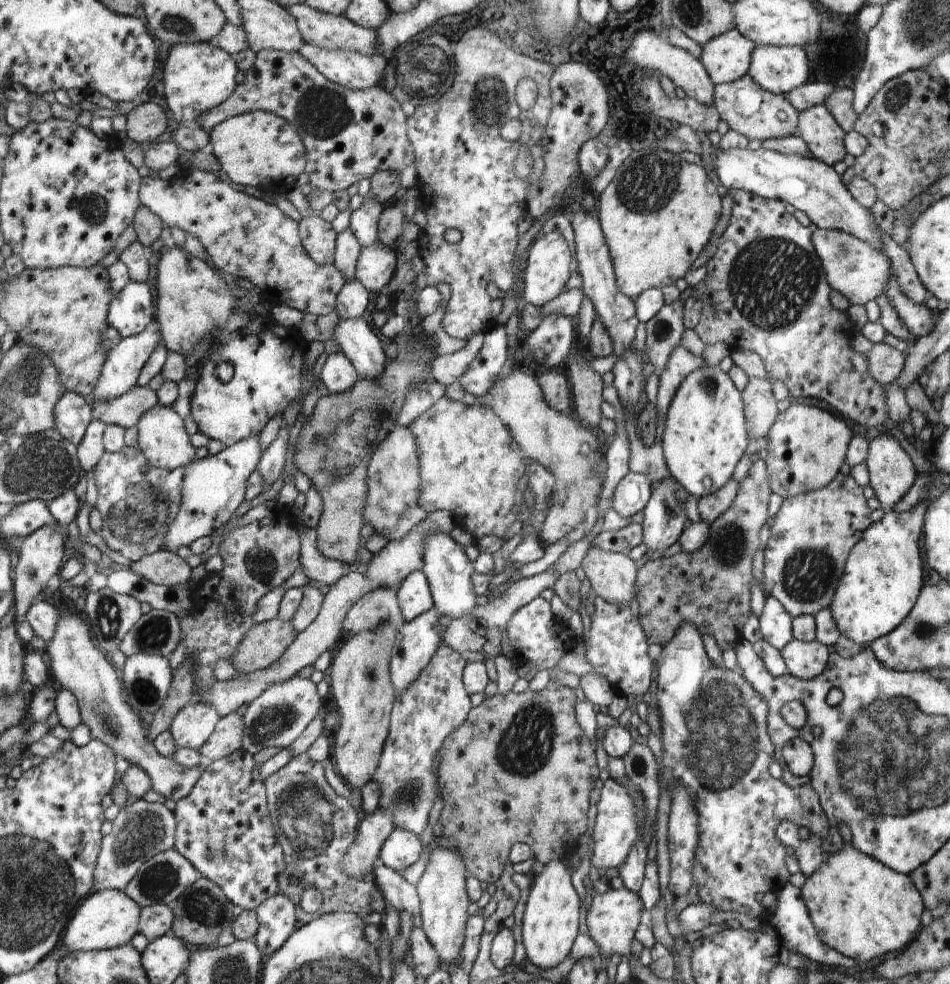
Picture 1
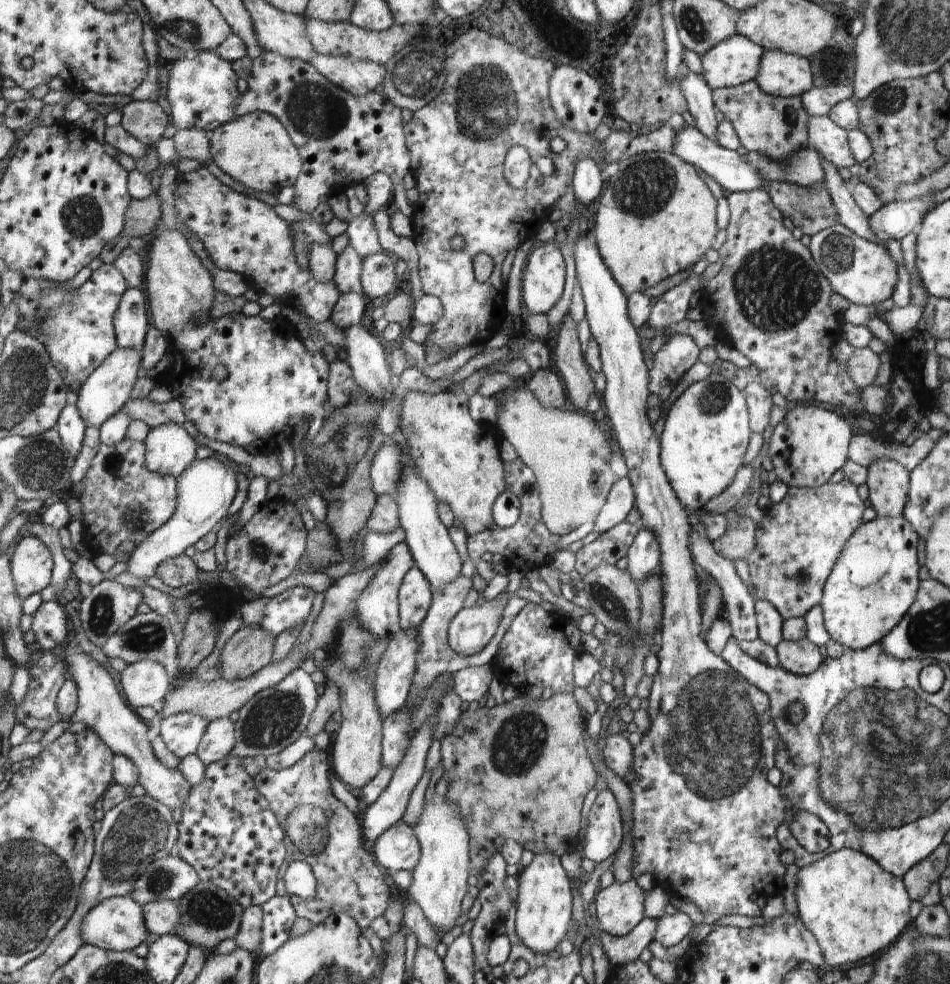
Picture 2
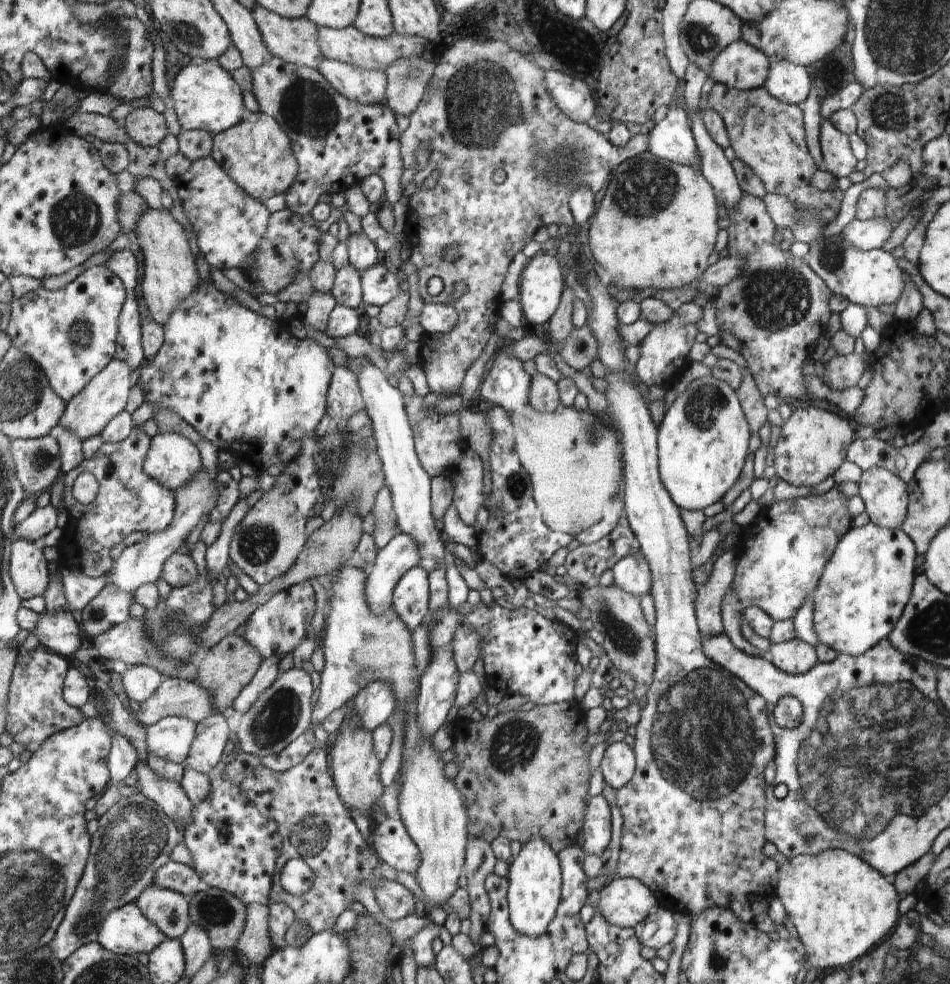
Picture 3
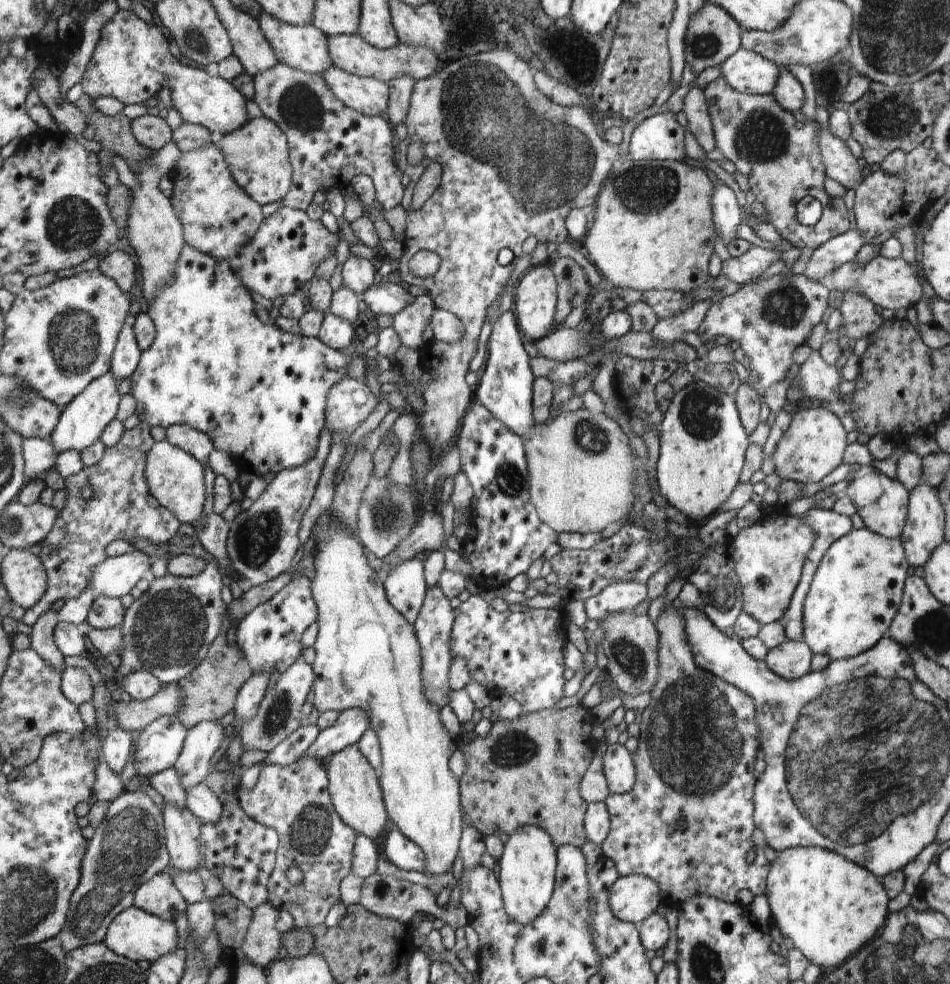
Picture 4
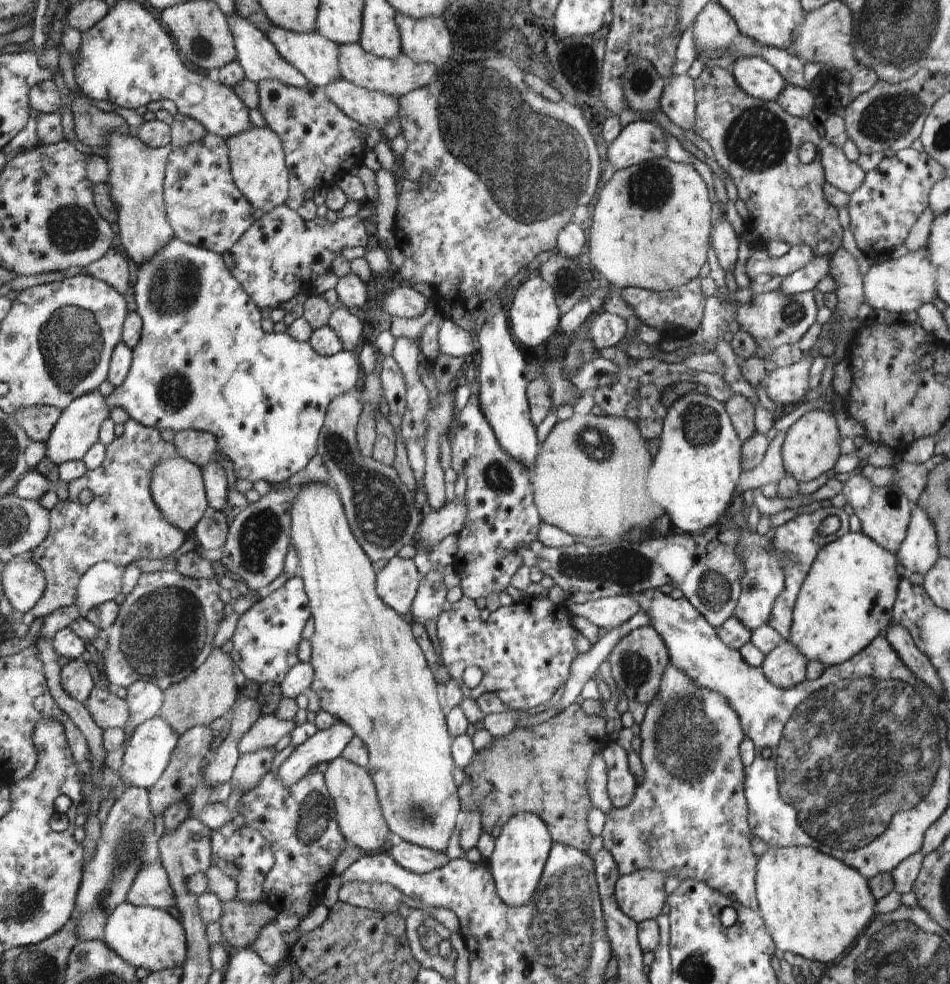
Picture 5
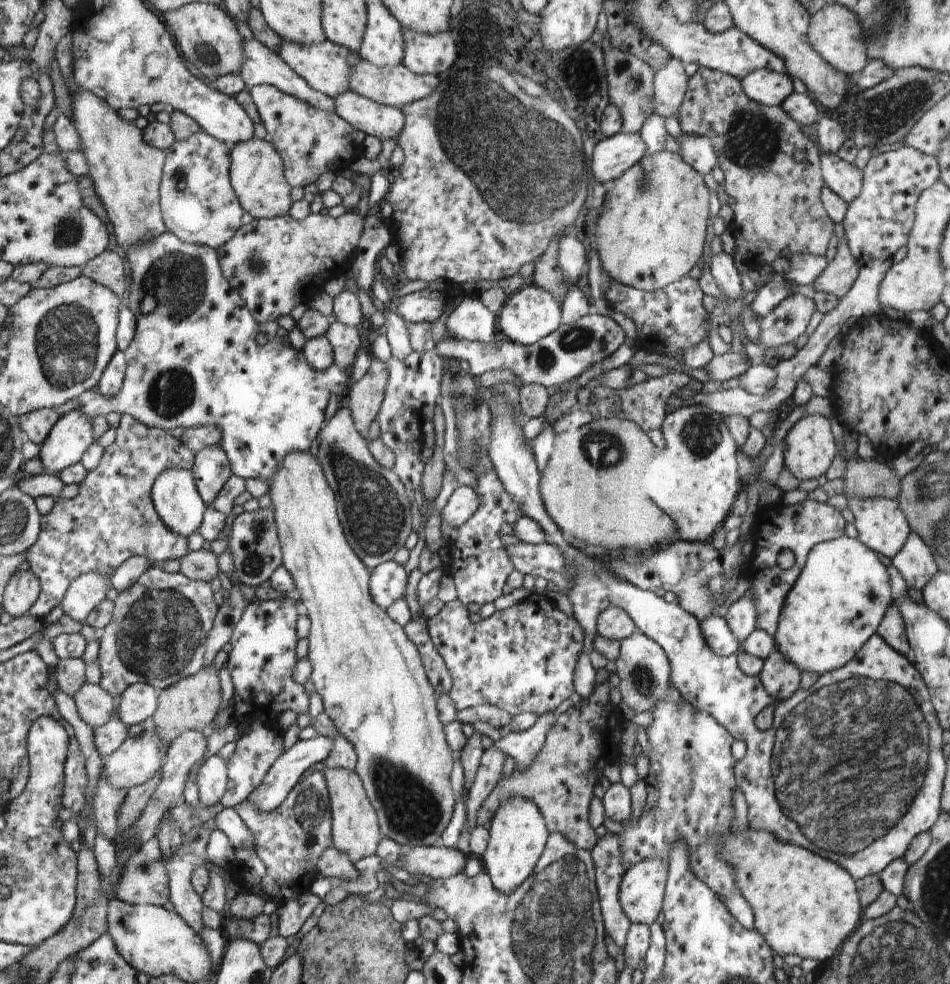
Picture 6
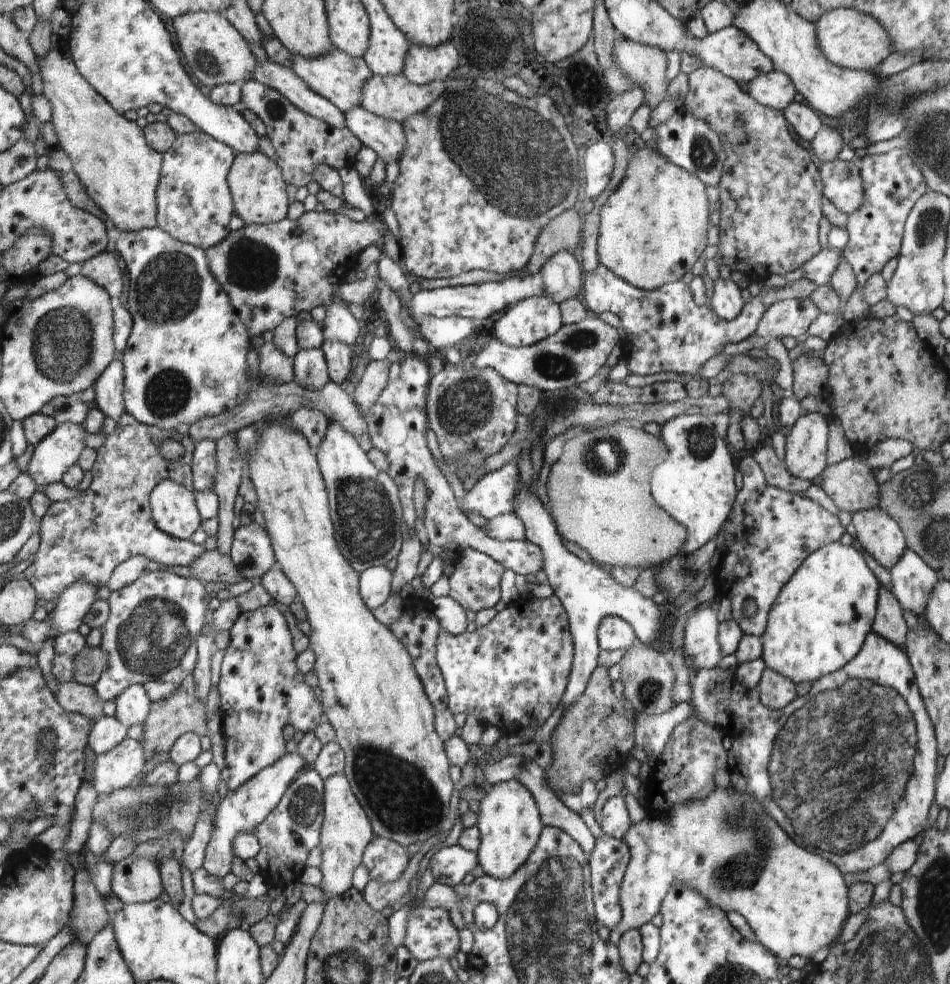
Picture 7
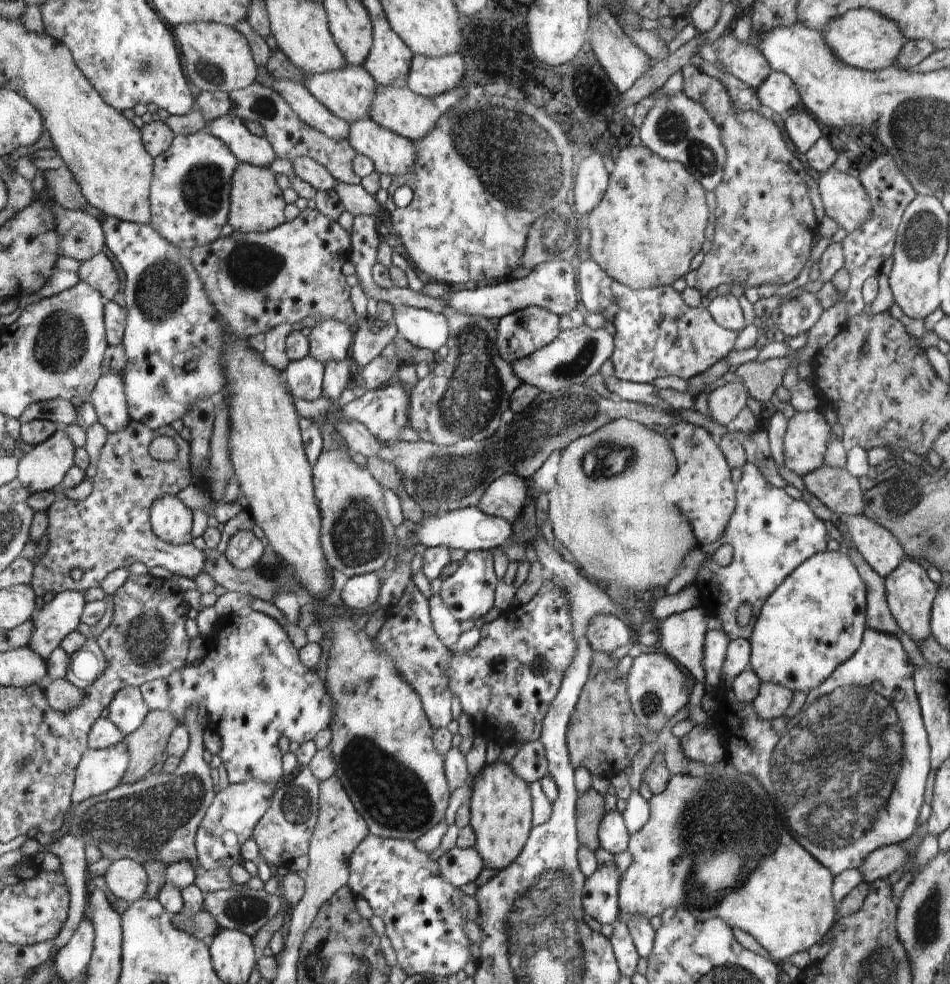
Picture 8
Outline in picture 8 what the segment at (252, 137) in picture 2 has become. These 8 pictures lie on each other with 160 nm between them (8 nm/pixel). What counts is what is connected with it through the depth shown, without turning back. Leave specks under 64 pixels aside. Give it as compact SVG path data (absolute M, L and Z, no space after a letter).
M248 163L237 166L233 172L232 208L230 209L229 223L233 230L239 233L266 233L276 229L284 222L284 206L282 190L276 184L276 176L268 167L255 167Z

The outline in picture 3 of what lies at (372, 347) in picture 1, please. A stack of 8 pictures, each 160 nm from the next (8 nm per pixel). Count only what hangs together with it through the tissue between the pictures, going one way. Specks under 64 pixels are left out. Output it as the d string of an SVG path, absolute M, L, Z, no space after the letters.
M366 358L362 359L363 365L355 371L358 384L365 402L364 412L372 420L373 437L376 443L376 452L383 464L385 485L390 489L393 500L394 520L399 532L409 534L419 546L419 565L428 573L444 565L444 542L434 528L432 518L433 508L430 508L430 477L426 474L420 459L417 457L413 429L408 426L404 404L400 392L390 386L384 378L384 372L375 367Z

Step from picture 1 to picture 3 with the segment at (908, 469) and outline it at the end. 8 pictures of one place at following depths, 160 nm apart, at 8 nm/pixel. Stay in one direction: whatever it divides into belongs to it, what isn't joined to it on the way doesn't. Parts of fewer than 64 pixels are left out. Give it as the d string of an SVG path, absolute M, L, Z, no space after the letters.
M872 467L863 471L858 481L870 523L890 530L900 529L907 517L907 484L887 468Z

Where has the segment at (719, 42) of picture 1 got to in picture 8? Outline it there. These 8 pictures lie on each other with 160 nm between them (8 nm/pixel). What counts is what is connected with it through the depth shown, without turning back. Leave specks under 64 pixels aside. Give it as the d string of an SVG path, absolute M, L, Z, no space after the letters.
M772 70L766 80L756 89L757 96L768 112L786 115L801 101L792 79L783 72Z

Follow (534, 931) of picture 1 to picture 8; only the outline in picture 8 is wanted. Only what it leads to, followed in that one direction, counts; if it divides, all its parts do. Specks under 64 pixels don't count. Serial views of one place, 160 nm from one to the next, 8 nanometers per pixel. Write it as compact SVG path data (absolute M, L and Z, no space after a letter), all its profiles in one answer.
M496 760L493 763L485 764L480 772L479 777L476 777L472 796L468 802L470 813L469 825L475 832L476 845L474 847L485 862L486 868L501 871L517 860L531 831L533 807L531 792L529 784L512 770L512 766L509 763Z

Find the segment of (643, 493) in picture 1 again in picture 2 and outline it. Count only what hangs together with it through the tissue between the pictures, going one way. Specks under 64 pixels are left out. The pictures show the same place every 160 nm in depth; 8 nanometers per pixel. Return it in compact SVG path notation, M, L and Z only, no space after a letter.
M628 476L619 479L609 491L606 503L595 517L594 531L603 534L626 521L629 512L634 508L634 488Z

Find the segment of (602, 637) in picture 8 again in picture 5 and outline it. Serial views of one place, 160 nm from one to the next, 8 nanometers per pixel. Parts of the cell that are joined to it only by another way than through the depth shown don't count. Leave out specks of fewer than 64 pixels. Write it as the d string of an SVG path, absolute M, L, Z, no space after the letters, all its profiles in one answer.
M615 595L582 603L567 602L566 607L572 616L588 619L599 629L620 627L640 611L640 604L634 595Z

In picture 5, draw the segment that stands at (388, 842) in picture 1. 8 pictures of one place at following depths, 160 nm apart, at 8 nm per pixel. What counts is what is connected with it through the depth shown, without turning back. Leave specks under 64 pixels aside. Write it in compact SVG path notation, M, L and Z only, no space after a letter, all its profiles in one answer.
M394 839L388 854L401 868L420 875L436 870L450 861L446 854L438 854L399 839Z

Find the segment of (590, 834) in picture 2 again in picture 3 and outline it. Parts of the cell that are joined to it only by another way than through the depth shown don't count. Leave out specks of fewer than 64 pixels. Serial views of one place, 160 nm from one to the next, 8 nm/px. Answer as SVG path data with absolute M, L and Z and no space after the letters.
M604 794L589 799L580 844L586 854L601 856L615 836L611 832L611 810Z

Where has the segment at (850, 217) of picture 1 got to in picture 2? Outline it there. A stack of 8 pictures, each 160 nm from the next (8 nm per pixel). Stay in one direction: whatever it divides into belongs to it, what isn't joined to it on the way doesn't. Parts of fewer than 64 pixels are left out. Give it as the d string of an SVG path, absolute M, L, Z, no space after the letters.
M686 126L682 130L676 131L674 136L674 148L672 153L676 154L680 160L688 162L700 170L703 170L710 178L713 178L724 190L730 192L752 192L752 190L767 189L770 186L770 180L766 180L754 166L746 160L746 154L740 154L734 150L727 150L706 138L700 130L692 126Z

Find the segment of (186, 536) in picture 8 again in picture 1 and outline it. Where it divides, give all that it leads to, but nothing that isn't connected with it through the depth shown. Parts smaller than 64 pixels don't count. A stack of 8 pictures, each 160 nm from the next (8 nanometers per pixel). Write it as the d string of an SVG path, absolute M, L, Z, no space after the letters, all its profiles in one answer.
M158 404L142 415L137 424L138 444L150 464L159 469L174 470L188 466L194 458L194 448L188 440L188 432L184 428L182 418L174 412L172 406Z

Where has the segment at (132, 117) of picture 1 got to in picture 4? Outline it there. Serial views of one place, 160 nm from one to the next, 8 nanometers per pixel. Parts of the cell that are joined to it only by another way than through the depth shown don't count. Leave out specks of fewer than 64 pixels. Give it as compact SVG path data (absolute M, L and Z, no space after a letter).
M146 114L131 120L130 125L134 138L151 151L160 150L172 140L170 126L159 116Z

